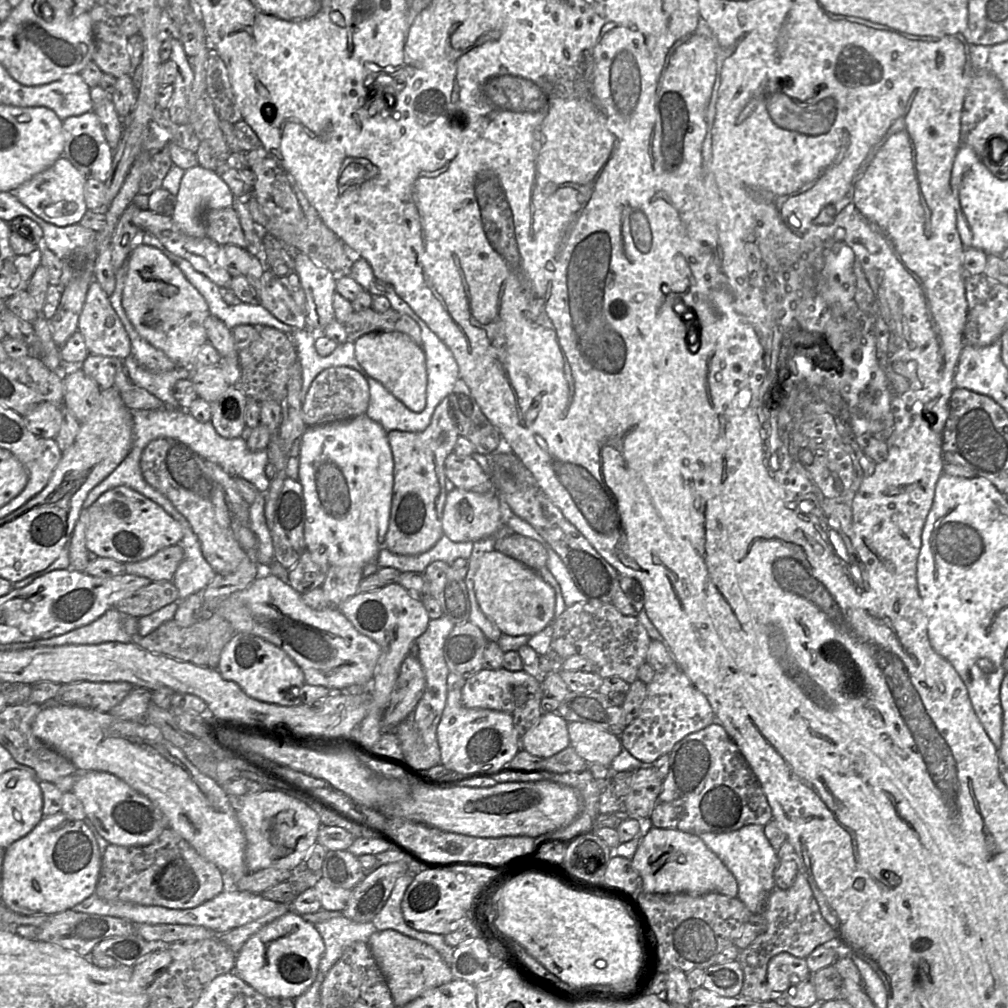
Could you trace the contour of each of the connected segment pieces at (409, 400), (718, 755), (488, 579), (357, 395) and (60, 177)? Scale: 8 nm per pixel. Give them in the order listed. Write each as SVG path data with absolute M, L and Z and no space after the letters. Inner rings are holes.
M401 332L368 333L354 342L355 357L365 372L381 383L393 396L413 412L426 406L427 369L423 349Z
M717 720L685 736L675 744L669 755L669 772L649 817L652 827L677 829L698 835L705 832L733 832L748 824L765 826L772 820L772 810L760 784L736 743Z
M495 549L482 556L474 588L482 612L503 634L533 636L555 619L554 589L539 572Z
M330 367L312 381L302 403L302 418L307 428L347 421L366 414L369 400L369 386L362 374L350 367Z
M61 156L52 166L34 175L17 187L12 193L30 211L44 221L57 227L79 224L87 207L84 199L84 177L64 156Z

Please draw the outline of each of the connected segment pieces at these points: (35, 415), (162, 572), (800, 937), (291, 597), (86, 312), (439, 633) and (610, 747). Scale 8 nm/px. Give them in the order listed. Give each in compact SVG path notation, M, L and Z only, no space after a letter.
M42 402L24 416L24 419L27 429L34 435L55 439L62 424L61 405Z
M176 544L158 551L145 560L125 564L124 574L145 577L151 582L170 582L183 557L182 547Z
M802 871L798 872L790 888L782 890L775 886L762 915L766 920L766 930L747 948L740 950L736 960L744 975L741 996L756 1001L771 1001L776 999L776 994L781 994L774 993L767 985L768 963L774 956L785 952L805 959L818 946L836 944L840 938L823 918L807 876Z
M271 574L261 575L247 588L233 593L221 602L214 613L227 620L235 633L261 637L285 651L301 668L307 684L323 686L332 692L355 684L371 684L381 654L380 646L360 633L338 608L315 610L305 604L301 596L302 594L293 589L289 583L278 577Z
M97 280L89 286L78 322L88 352L121 360L131 355L129 336Z
M442 615L438 619L430 619L427 630L415 641L415 645L418 647L418 659L425 674L426 688L414 709L413 719L435 766L441 763L440 748L437 741L437 728L446 705L447 677L449 674L449 669L444 658L444 644L454 626L455 624L445 615Z
M568 722L570 746L588 764L599 763L610 767L621 752L620 738L596 725L583 722Z

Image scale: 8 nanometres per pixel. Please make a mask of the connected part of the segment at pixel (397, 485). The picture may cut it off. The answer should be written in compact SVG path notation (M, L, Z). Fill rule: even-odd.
M448 396L436 407L431 423L421 432L387 433L394 459L394 486L384 547L397 555L415 556L430 550L443 536L442 518L447 497L445 460L453 452L459 431Z

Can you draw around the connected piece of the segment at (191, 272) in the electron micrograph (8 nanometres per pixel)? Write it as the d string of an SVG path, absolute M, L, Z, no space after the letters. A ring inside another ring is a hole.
M139 231L140 236L138 238L138 243L142 243L148 246L152 246L160 250L171 262L173 262L184 274L186 279L189 281L189 283L203 296L203 298L206 300L209 311L212 315L216 316L218 319L220 319L230 330L238 325L252 325L256 327L263 327L268 326L272 328L276 328L277 330L280 330L287 334L292 334L293 327L281 322L277 318L275 318L270 312L268 312L265 308L263 308L259 304L248 304L240 302L237 305L229 305L227 304L222 296L223 289L217 286L214 282L212 282L208 277L206 277L204 274L198 272L192 264L171 253L169 250L167 250L164 245L153 235L150 233L144 233Z

